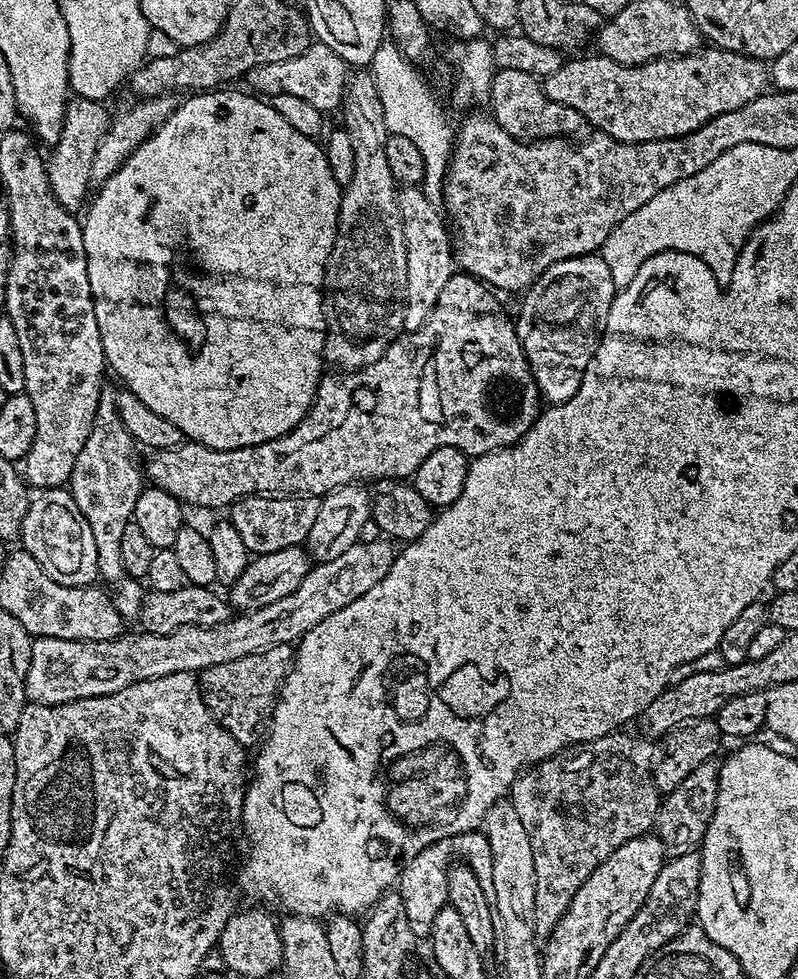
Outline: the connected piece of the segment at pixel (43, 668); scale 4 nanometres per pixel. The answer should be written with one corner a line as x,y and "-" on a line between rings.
391,539
356,541
350,550
338,554
338,558
330,558
330,562
319,562
302,580
302,586
294,590
294,594
286,594
278,602
270,602
270,606
262,606
253,612
246,612
229,618
222,624
216,624
213,628
202,626
182,626
170,634
154,634
143,630
129,631
113,640
106,642
94,642
92,640
63,640
62,638
46,638
45,636
33,639
32,658
30,670
26,678
26,690
28,699
33,704
65,704
82,698
94,698
95,696
109,696
123,688
129,688
131,684
137,684
143,680
162,678
166,674
178,674
190,672
199,674
203,668
209,668
215,664
234,662
238,658
246,658
246,654
258,652
266,648
273,648
279,644
295,645
318,622
322,622
330,614
342,610
342,606
350,606
354,598
362,598
370,586
378,586
386,574
390,574
390,566
396,561
397,545

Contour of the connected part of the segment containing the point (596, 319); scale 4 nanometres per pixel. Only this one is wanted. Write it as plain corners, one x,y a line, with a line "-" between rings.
571,256
565,260
556,260
543,269
532,285
523,293
524,301
520,304
520,317
514,323
520,344
524,348
532,348
532,324
544,332
544,376
542,376
541,397
549,405
564,404
580,390
584,371
604,331
604,323
610,314
610,306
614,302
618,289
614,286
614,278
610,278
610,270
603,256

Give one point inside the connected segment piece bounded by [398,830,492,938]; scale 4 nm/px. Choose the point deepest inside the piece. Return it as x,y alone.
423,885

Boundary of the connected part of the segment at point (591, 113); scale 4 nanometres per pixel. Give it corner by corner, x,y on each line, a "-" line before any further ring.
715,46
691,52
689,56
670,56
646,64
619,64
599,54
584,56
581,60
570,59
565,59
559,70
542,80
544,92
556,102
562,102
562,106
578,110
589,125
593,124
593,129
621,140
623,144
674,140
685,136
710,122
710,118
718,118
718,114
730,114
730,110
754,102
754,98
763,96
770,88
770,68
765,61

